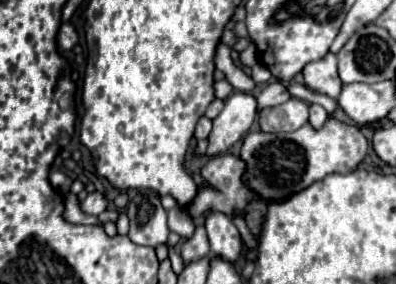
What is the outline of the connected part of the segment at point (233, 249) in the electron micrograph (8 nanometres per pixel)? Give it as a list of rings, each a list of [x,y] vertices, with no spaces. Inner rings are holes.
[[[209,213],[205,219],[205,229],[211,241],[211,255],[235,263],[243,255],[243,241],[233,225],[231,217],[223,213]]]

